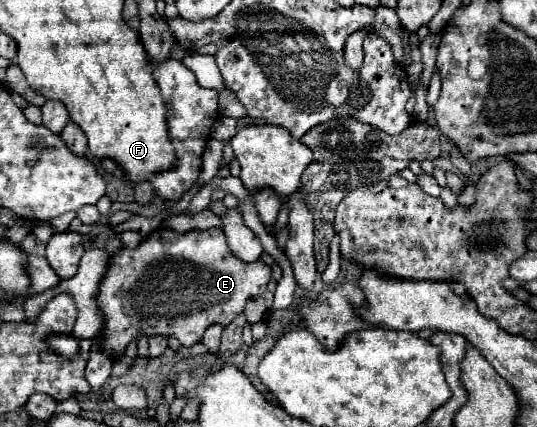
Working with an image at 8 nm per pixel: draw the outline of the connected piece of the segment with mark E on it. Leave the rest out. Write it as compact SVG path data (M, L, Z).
M159 228L135 250L123 248L109 260L107 274L99 288L99 306L105 314L105 328L101 334L103 342L99 342L99 346L109 358L119 356L127 344L139 336L175 336L183 346L193 346L203 338L207 326L215 322L227 326L237 314L241 314L247 298L261 296L267 290L269 280L271 268L263 260L247 264L235 258L219 228L207 228L203 232L191 230L185 234L171 228Z

